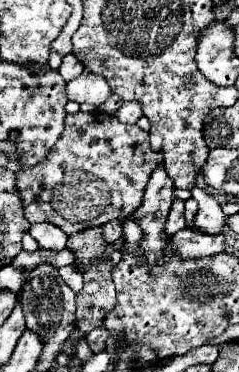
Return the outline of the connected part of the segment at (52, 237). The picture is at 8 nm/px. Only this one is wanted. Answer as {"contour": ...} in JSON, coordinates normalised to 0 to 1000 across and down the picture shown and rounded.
{"contour":[[[146,602],[130,608],[130,634],[155,645],[163,667],[188,667],[188,672],[264,672],[272,667],[272,651],[280,651],[280,629],[247,613],[230,613],[222,602]]]}

